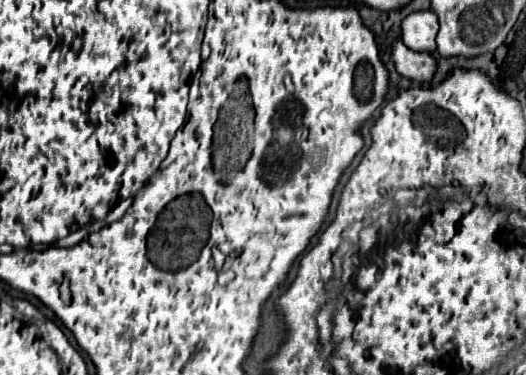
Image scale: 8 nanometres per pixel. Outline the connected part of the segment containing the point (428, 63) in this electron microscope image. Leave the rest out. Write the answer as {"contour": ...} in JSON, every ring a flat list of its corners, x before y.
{"contour":[[397,40,393,46,393,62,399,74,417,82,433,80,437,70,437,60,433,54,413,52,405,44,401,44,401,40]]}

